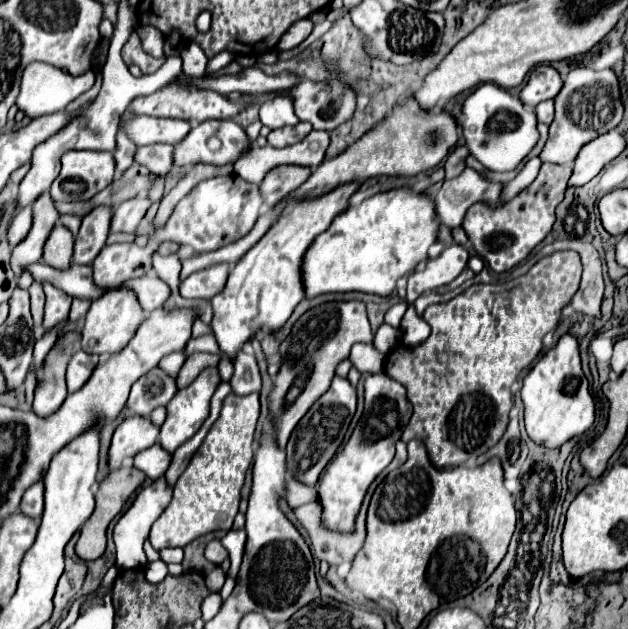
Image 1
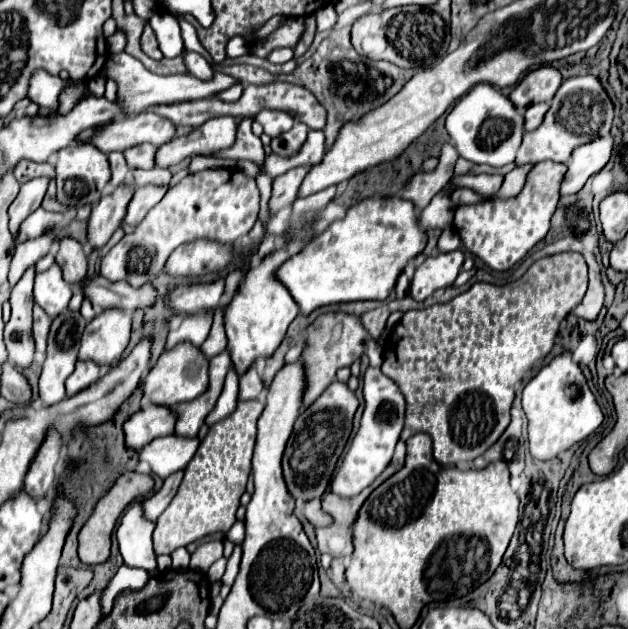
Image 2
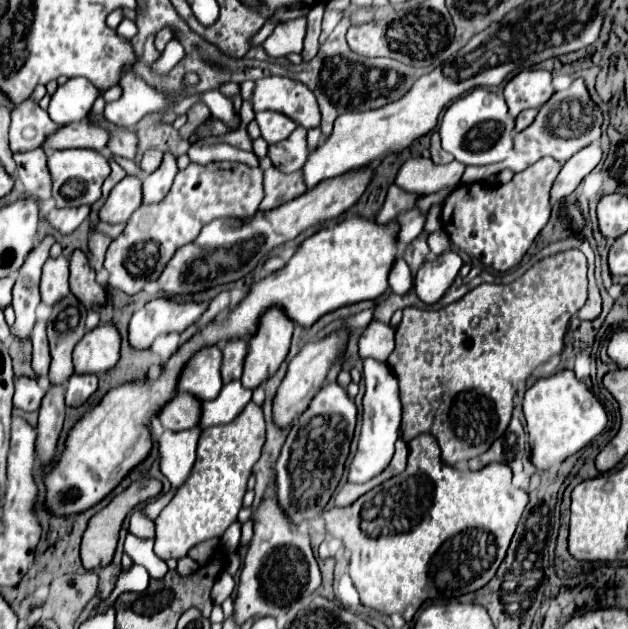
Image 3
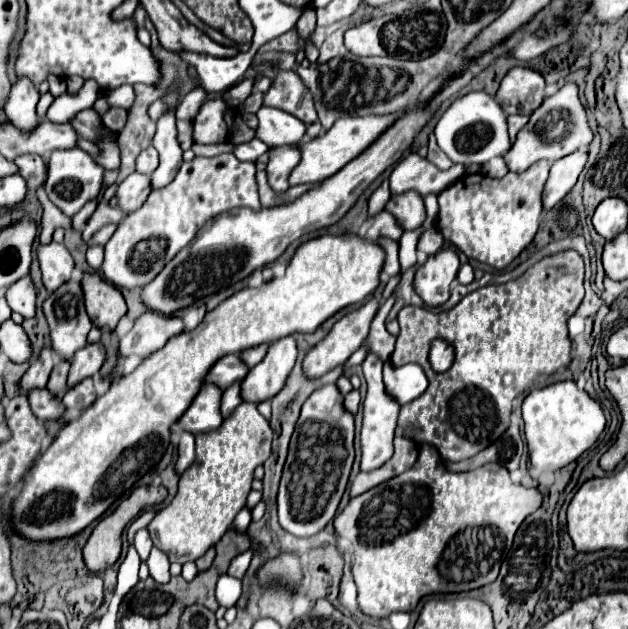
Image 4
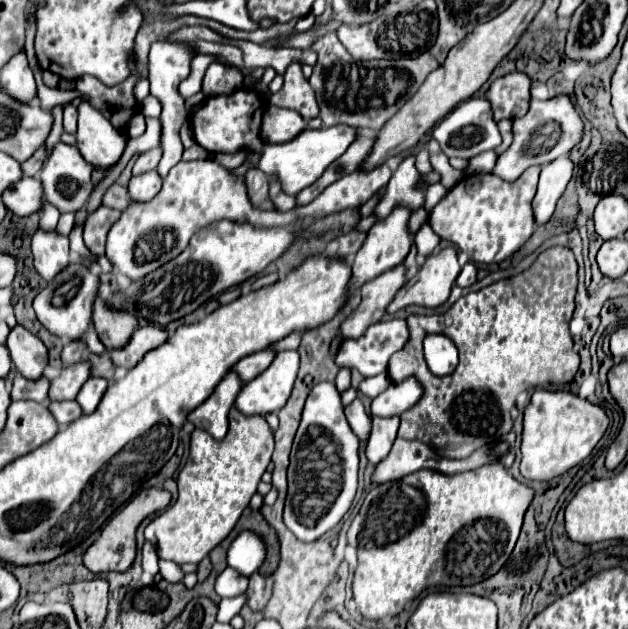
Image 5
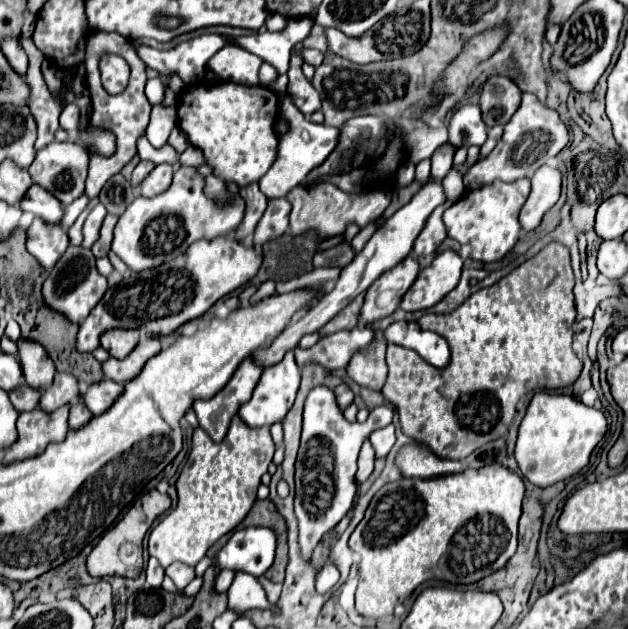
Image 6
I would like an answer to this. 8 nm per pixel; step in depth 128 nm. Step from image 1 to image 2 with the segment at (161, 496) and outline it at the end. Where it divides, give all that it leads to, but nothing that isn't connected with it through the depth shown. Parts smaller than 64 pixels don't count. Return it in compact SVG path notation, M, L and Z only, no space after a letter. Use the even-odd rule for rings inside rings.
M134 502L120 520L116 530L120 554L126 566L144 568L146 572L156 570L156 554L152 550L154 522L144 520L142 502Z

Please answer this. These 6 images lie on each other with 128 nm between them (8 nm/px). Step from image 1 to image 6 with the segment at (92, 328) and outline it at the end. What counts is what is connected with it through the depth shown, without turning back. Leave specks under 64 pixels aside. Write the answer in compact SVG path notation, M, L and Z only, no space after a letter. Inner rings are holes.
M56 372L54 382L48 386L48 390L42 392L38 406L46 412L52 412L64 404L76 402L78 396L80 396L80 392L78 392L76 376L70 372Z

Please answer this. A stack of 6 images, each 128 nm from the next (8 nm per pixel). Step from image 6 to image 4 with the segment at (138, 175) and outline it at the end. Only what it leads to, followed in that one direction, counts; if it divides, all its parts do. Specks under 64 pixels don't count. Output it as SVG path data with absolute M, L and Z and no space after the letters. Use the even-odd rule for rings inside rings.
M150 146L150 148L142 150L138 160L136 160L136 170L142 172L142 174L152 174L156 170L156 166L158 166L158 152L156 152L156 148Z

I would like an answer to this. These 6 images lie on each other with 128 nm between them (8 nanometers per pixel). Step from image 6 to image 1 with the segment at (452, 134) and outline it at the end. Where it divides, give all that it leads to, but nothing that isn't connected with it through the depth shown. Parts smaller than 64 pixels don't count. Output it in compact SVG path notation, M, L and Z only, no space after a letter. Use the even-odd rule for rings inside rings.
M482 84L472 92L462 108L462 136L472 156L476 156L492 172L514 170L536 146L540 134L536 130L536 112L522 104L520 98L496 84Z

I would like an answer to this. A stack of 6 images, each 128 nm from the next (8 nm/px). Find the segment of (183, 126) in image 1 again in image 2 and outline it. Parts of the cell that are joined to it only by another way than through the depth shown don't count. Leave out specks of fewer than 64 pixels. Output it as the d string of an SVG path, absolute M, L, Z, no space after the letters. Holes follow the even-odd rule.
M140 112L136 116L120 118L114 124L102 128L96 132L94 128L84 130L78 138L90 140L94 146L98 146L102 152L112 150L126 150L144 142L150 142L154 146L162 146L170 142L176 134L176 126L154 112Z

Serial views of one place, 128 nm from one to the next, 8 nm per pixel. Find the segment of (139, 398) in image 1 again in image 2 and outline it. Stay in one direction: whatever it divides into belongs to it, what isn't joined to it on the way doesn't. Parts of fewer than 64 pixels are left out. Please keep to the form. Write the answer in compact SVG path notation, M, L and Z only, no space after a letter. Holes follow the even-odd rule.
M188 342L178 344L174 350L162 352L158 362L142 378L142 394L152 404L158 404L158 406L174 406L180 402L194 400L206 390L206 386L208 386L208 360L200 352L200 348Z

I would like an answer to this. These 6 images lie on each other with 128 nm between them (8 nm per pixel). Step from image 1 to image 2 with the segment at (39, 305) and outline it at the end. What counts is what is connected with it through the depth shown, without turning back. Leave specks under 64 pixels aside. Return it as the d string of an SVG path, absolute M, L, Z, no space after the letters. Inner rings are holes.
M36 304L34 306L34 340L36 340L36 352L46 352L46 338L50 330L52 320L46 316L46 312Z

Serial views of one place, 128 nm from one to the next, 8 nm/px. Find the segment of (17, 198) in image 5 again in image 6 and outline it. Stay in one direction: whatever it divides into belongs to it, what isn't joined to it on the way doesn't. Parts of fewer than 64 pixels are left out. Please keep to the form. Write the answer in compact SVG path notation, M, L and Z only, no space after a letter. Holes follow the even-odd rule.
M32 184L32 188L28 188L24 200L20 200L18 206L22 212L32 212L50 224L60 222L62 214L64 214L60 202L48 190L40 188L38 184Z

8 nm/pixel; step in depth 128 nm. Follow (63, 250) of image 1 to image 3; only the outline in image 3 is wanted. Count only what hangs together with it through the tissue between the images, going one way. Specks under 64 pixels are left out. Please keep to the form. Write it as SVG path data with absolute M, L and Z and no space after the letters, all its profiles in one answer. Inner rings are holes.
M74 250L70 254L70 290L72 294L86 306L98 308L104 304L106 294L104 288L96 282L96 274L88 264L88 258L82 250Z

